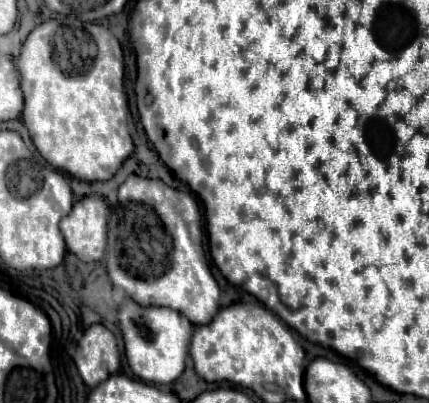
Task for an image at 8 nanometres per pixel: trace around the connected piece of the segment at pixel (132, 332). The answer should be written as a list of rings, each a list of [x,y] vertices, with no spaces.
[[[124,299],[118,309],[120,329],[126,343],[126,359],[136,377],[146,383],[168,385],[176,381],[186,367],[192,323],[170,307],[138,307],[132,299]]]

